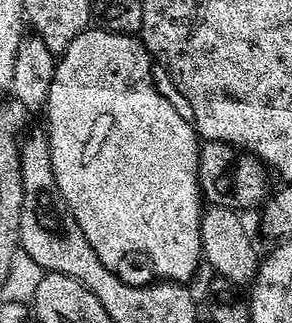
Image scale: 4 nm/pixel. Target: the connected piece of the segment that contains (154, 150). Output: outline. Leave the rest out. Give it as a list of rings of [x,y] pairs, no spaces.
[[[87,28],[68,44],[66,51],[57,59],[54,67],[54,79],[52,88],[48,92],[48,100],[44,107],[46,114],[46,127],[44,133],[50,141],[50,159],[52,160],[52,172],[56,176],[56,184],[61,201],[68,213],[80,224],[80,232],[84,232],[84,240],[92,244],[98,259],[109,270],[121,271],[129,254],[143,254],[155,279],[164,282],[189,283],[199,266],[203,265],[202,245],[200,244],[200,220],[204,209],[202,190],[198,186],[198,147],[200,139],[197,130],[194,129],[191,119],[185,113],[182,114],[158,91],[154,83],[154,70],[150,51],[142,43],[141,37],[132,34],[117,34],[101,28]]]

